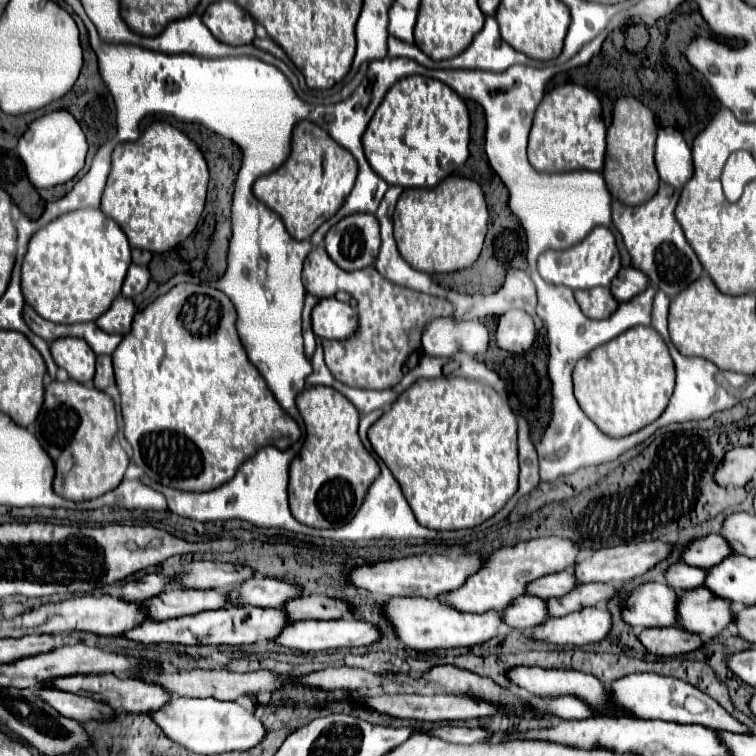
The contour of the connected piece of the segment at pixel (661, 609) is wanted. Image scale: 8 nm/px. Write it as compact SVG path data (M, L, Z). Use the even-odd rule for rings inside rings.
M667 583L639 585L623 605L623 619L633 629L679 627L679 593Z

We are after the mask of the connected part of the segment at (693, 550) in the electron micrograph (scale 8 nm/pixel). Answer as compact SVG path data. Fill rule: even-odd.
M707 535L703 539L695 539L689 543L689 547L683 551L683 561L687 561L693 567L709 569L709 567L721 563L729 555L735 555L735 551L725 541L725 537Z

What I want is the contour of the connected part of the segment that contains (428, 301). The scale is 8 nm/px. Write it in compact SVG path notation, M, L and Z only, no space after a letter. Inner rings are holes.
M317 245L305 259L303 283L305 289L315 297L333 297L337 291L345 291L357 299L357 335L349 341L323 341L325 363L329 371L337 381L349 387L381 391L397 385L403 379L403 363L421 345L421 333L425 331L425 325L437 317L447 317L453 313L449 301L393 285L373 267L361 271L343 271L331 261L321 245Z

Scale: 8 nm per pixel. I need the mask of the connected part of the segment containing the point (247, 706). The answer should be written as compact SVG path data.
M173 697L169 705L151 713L155 723L165 731L169 739L183 745L185 749L199 755L217 755L225 751L249 751L263 737L265 729L255 717L249 699L239 701L217 701L217 699L185 699Z

